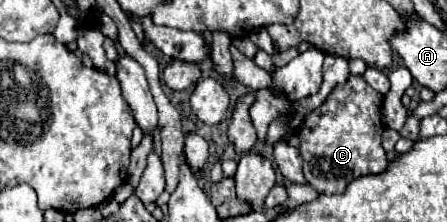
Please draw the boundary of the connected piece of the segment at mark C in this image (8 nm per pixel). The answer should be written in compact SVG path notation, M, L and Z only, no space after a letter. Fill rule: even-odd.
M351 75L351 79L343 85L337 87L321 107L313 109L309 115L305 115L301 127L299 127L299 139L301 139L301 157L303 157L303 173L307 183L317 189L319 193L325 195L335 195L343 193L345 187L365 175L379 175L387 171L389 159L385 149L381 147L381 133L383 133L383 121L381 121L381 103L383 95L375 91L371 85L361 75Z

